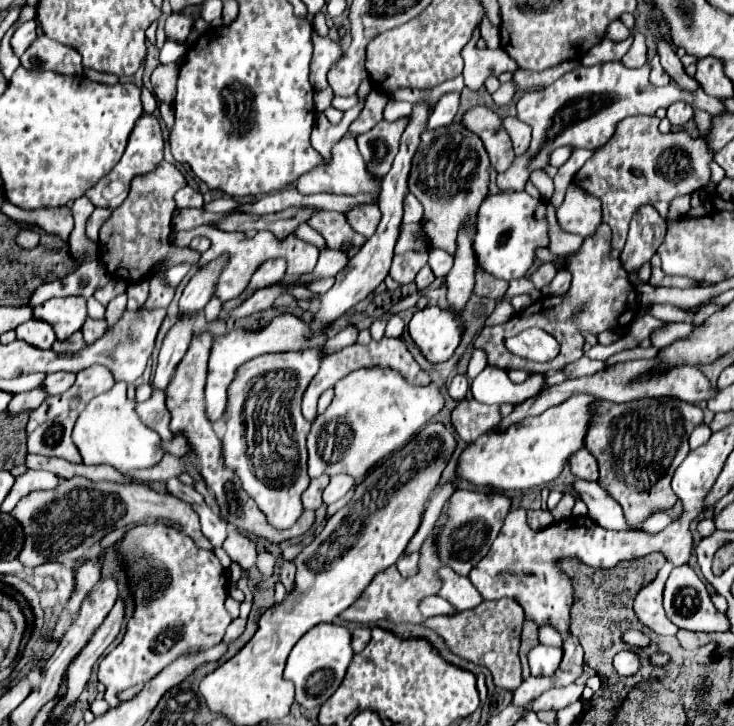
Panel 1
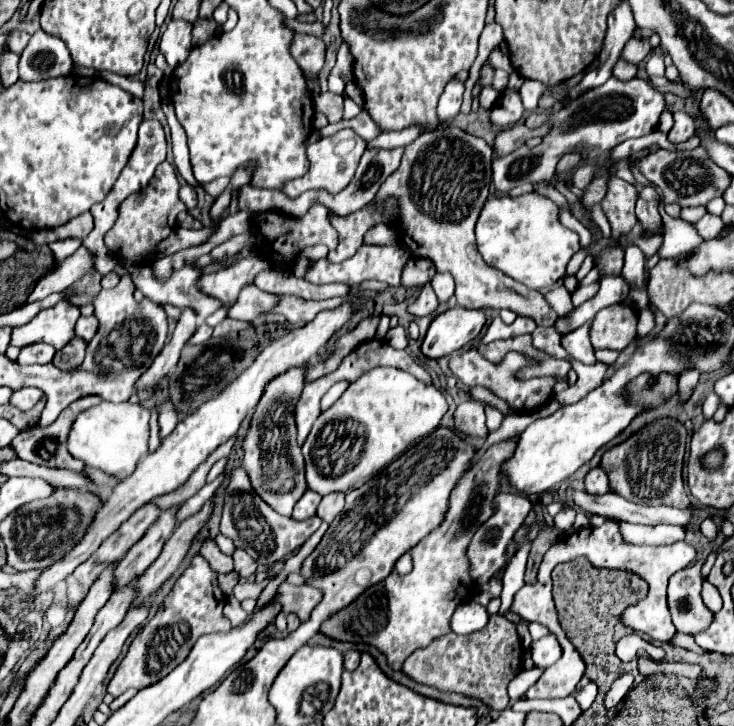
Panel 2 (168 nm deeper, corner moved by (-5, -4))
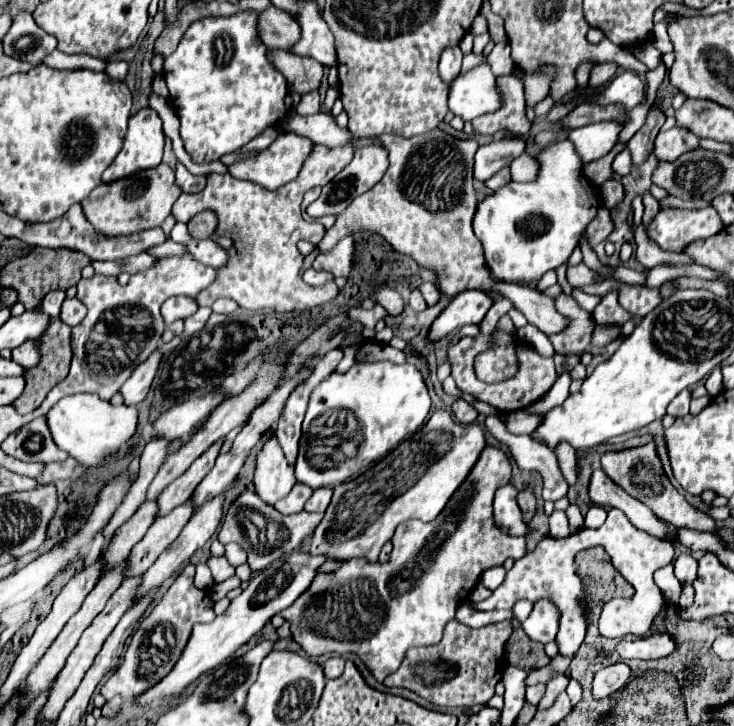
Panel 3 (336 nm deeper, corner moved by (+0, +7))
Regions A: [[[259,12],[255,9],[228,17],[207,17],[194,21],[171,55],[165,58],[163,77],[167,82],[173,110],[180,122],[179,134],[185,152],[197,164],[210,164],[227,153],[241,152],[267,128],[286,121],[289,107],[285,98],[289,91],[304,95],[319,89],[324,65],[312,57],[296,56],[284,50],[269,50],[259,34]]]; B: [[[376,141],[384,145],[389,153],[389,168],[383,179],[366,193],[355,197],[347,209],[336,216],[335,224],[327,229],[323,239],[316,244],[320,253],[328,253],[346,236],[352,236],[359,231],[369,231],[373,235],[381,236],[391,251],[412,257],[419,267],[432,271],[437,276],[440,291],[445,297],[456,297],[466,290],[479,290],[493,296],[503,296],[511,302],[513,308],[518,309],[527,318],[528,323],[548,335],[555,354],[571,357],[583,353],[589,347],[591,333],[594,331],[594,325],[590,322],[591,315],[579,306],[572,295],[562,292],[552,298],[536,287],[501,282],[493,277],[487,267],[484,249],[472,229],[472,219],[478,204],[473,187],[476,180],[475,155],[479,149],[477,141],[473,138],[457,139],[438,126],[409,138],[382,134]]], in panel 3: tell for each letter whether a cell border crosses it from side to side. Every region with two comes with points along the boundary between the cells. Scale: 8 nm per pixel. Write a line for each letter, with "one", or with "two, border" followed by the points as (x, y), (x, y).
A: two, border (270, 50), (269, 60), (286, 78), (286, 82), (291, 89)
B: two, border (553, 298), (554, 308), (567, 319), (567, 325), (558, 332), (548, 336)

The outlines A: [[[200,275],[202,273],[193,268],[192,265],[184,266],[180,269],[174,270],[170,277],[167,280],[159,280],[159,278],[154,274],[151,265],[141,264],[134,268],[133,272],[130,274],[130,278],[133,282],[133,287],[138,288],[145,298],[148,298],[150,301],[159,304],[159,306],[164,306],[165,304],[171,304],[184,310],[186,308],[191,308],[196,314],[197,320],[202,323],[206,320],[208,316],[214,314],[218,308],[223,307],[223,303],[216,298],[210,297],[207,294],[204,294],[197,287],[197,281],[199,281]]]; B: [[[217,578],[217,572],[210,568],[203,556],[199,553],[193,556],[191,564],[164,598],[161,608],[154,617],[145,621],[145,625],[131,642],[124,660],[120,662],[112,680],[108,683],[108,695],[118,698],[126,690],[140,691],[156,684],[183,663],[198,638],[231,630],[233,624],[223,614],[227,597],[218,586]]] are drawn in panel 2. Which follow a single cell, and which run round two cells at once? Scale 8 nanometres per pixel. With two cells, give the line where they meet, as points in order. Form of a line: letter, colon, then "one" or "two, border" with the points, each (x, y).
A: one
B: one

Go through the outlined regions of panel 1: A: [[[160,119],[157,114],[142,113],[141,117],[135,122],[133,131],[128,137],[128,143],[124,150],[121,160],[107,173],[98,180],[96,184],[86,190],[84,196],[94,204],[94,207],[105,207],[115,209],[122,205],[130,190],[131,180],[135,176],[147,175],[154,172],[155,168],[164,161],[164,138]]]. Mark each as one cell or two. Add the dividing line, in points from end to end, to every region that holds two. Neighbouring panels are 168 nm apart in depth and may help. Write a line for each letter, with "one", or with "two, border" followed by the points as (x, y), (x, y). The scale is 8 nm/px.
A: one

